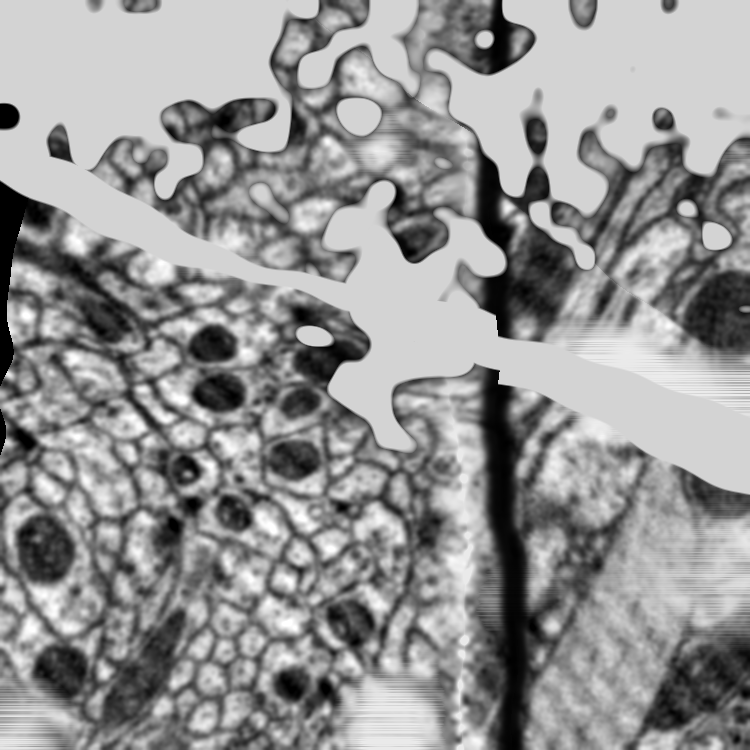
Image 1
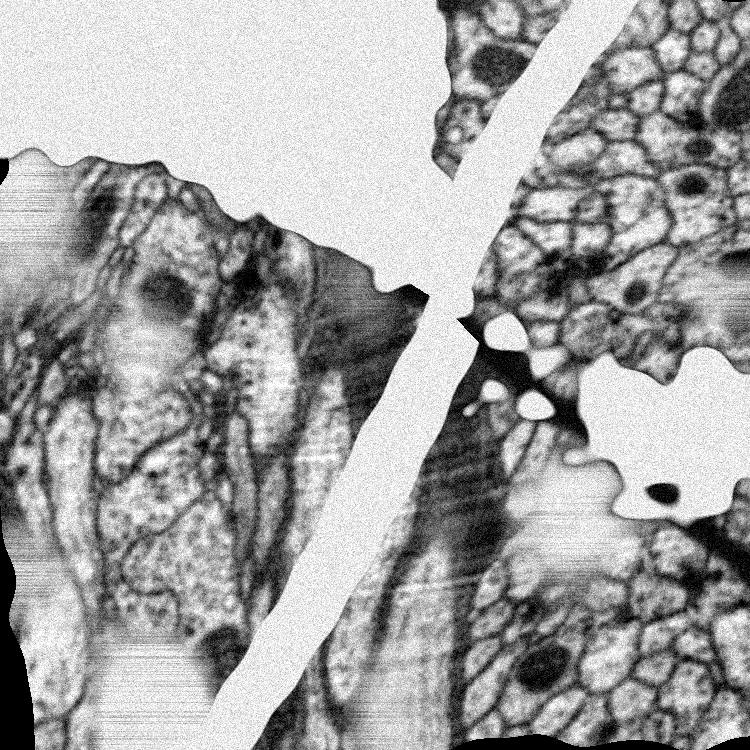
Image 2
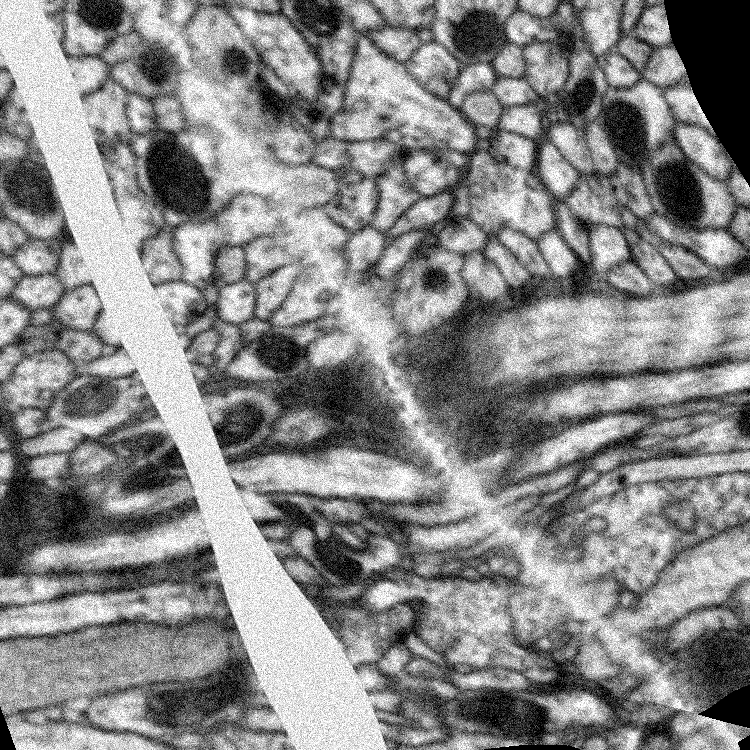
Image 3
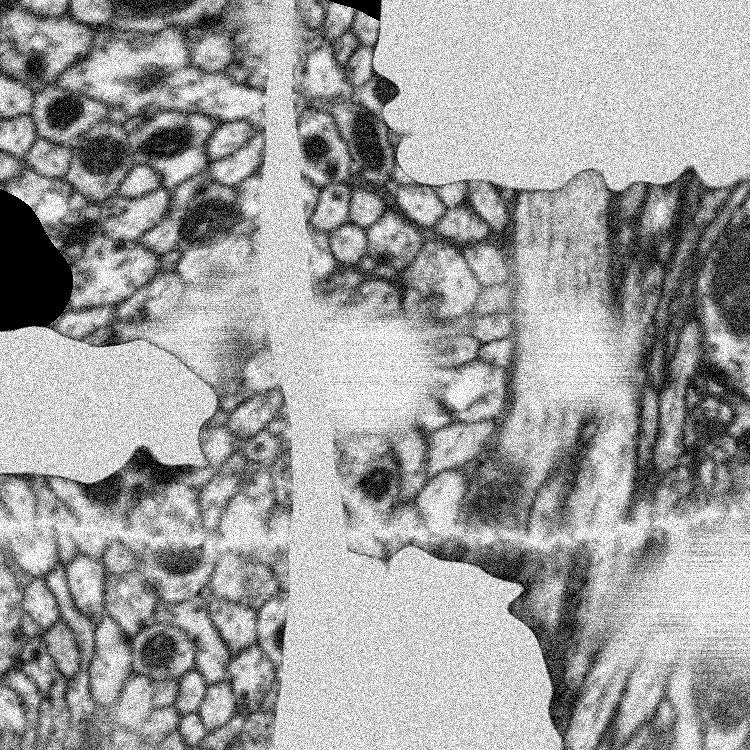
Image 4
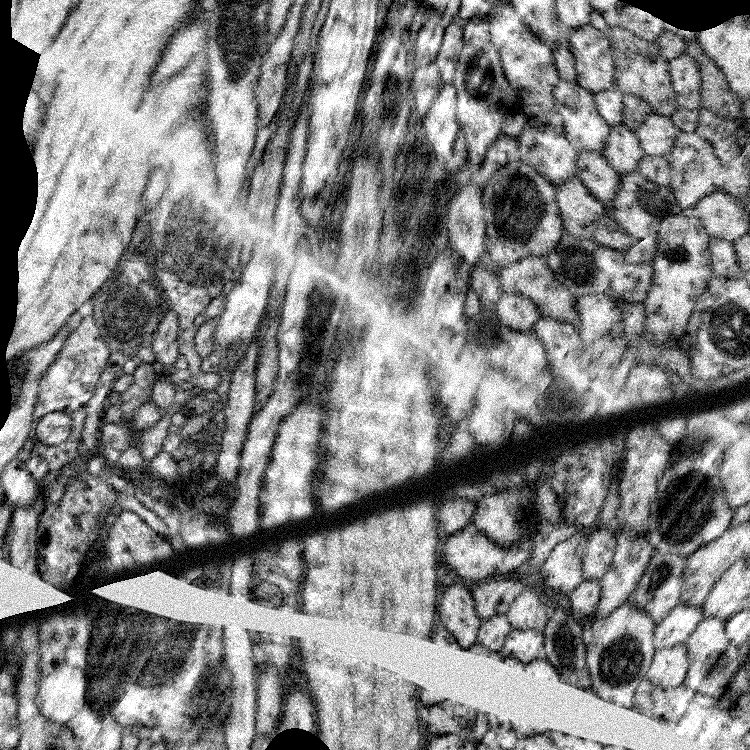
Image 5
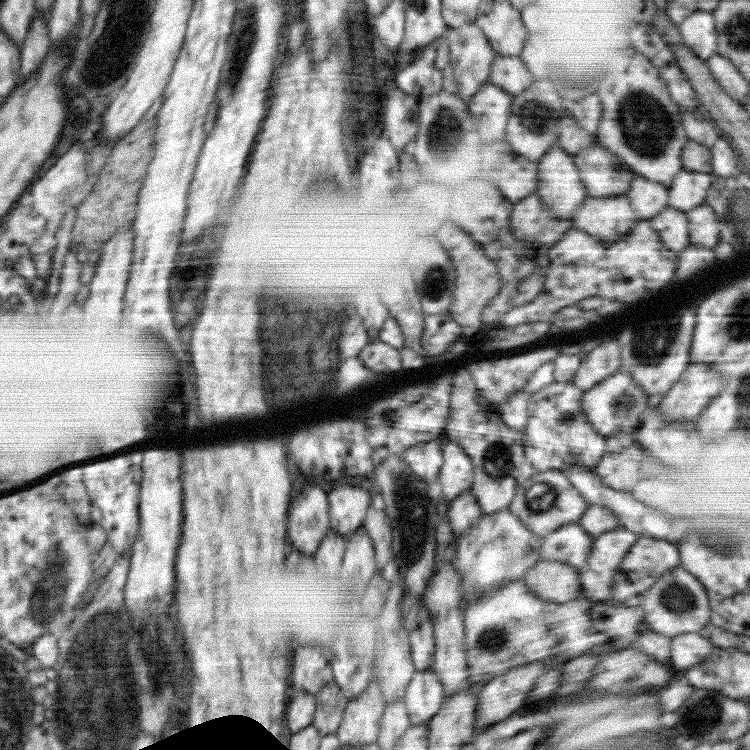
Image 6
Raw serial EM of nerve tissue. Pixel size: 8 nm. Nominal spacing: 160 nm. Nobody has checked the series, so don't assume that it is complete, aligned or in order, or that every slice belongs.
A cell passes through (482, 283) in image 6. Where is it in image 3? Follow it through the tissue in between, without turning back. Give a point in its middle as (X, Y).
(265, 255)

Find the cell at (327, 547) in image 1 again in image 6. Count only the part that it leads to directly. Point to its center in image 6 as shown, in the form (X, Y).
(447, 146)

